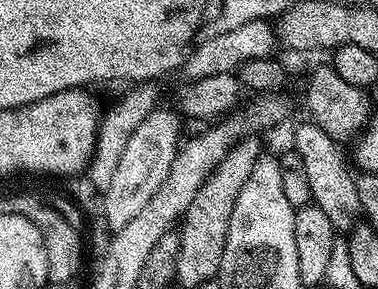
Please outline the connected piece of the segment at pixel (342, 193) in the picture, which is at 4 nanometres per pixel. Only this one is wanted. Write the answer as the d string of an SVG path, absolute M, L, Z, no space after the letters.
M304 120L293 136L294 153L302 156L302 164L306 167L306 177L310 183L312 201L330 219L330 224L337 232L351 231L357 225L362 211L359 204L358 188L355 173L348 171L348 162L344 159L341 147L318 128L315 122Z

